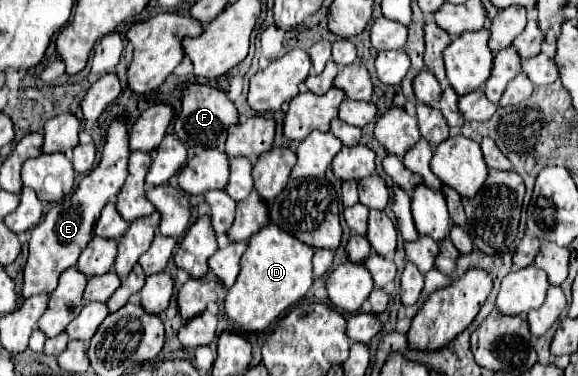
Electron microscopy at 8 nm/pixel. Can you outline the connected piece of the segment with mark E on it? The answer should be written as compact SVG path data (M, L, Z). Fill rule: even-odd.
M118 118L110 130L106 144L102 148L102 160L94 172L90 172L78 188L72 192L72 196L64 196L58 204L54 204L48 214L42 218L40 224L36 224L30 232L28 242L28 258L24 262L24 284L22 284L22 298L30 298L36 294L52 294L52 290L58 284L58 276L76 266L80 252L88 246L90 238L94 236L94 222L98 220L98 214L102 208L118 194L126 180L126 162L130 156L128 148L128 128L124 118Z

